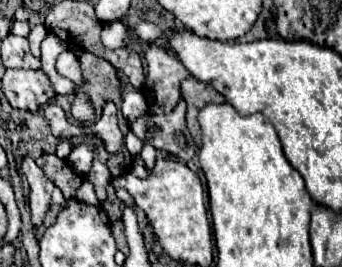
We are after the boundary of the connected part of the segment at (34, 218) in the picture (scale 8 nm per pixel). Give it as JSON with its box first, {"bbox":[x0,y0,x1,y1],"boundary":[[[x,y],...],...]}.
{"bbox":[21,156,53,224],"boundary":[[[29,156],[23,158],[21,162],[21,172],[25,174],[27,182],[29,182],[29,208],[31,208],[31,222],[33,224],[41,224],[41,220],[45,218],[47,210],[49,210],[49,202],[51,202],[51,192],[53,192],[53,182],[47,180],[47,176],[43,174],[43,170],[35,164],[35,160],[31,160]]]}

